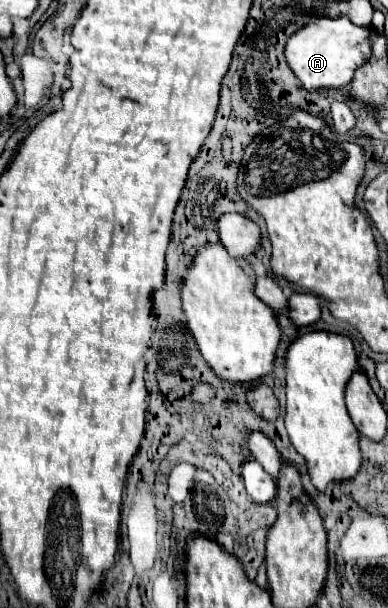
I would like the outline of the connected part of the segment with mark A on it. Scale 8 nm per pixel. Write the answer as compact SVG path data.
M321 17L299 29L285 47L285 57L293 73L301 79L305 89L339 89L353 81L353 73L357 67L365 65L371 55L371 27L357 27L349 17L329 19Z

